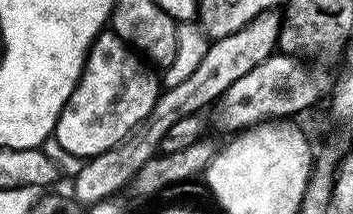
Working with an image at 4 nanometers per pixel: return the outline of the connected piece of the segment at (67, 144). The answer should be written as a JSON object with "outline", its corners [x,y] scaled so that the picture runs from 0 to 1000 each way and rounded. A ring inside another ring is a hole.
{"outline":[[[312,145],[280,154],[246,248],[246,290],[229,369],[207,444],[195,444],[195,481],[184,481],[161,556],[150,626],[153,659],[173,668],[173,687],[204,743],[272,734],[286,724],[286,706],[309,706],[309,687],[351,659],[416,551],[422,519],[433,519],[433,481],[445,481],[450,458],[456,379],[428,336],[433,336],[431,308],[334,164]]]}

